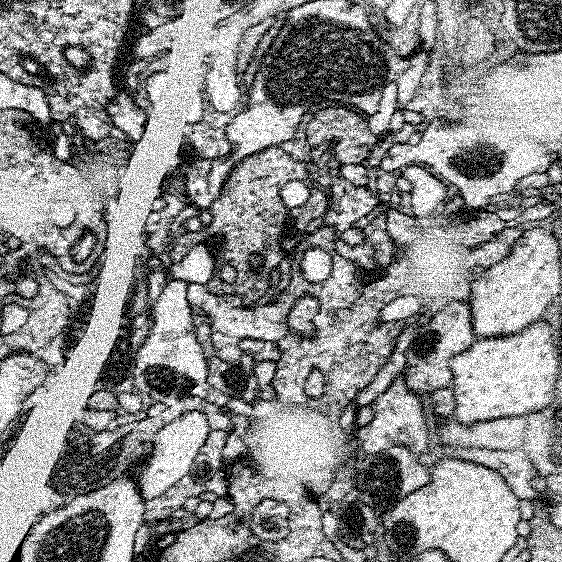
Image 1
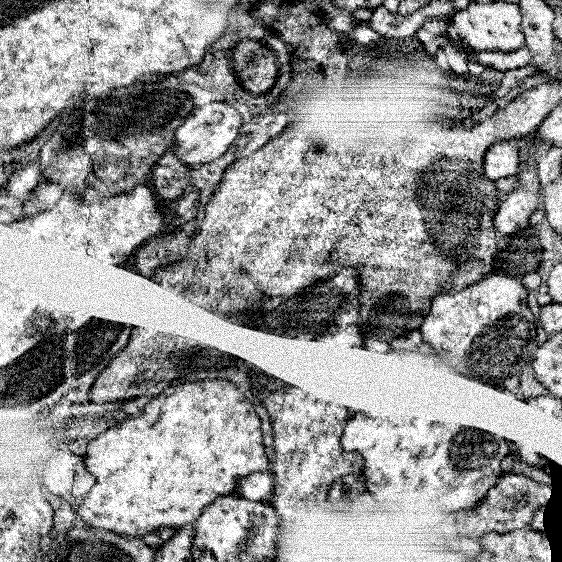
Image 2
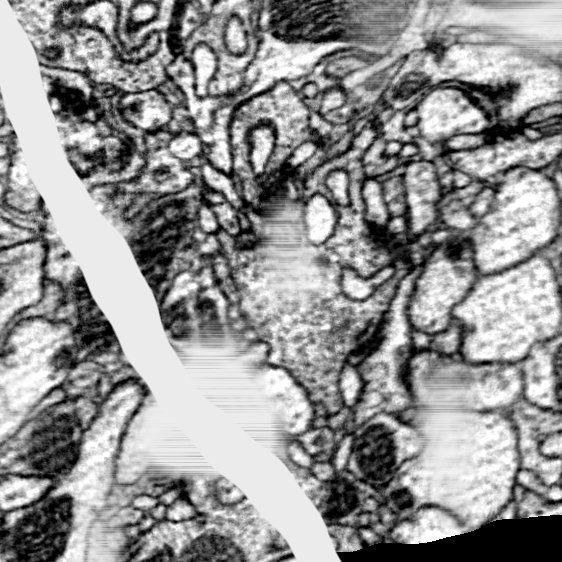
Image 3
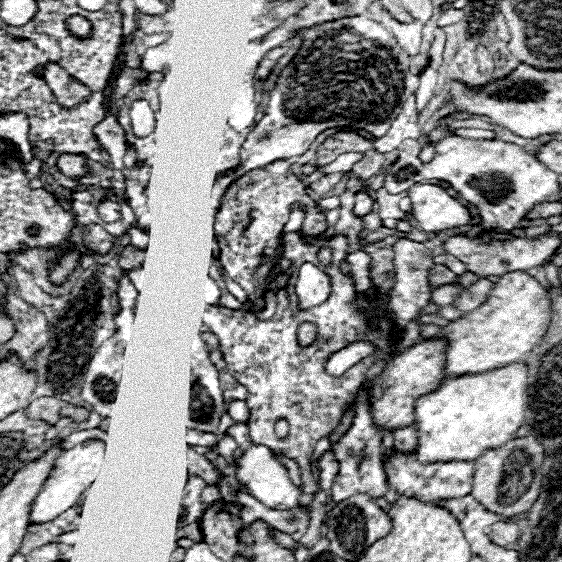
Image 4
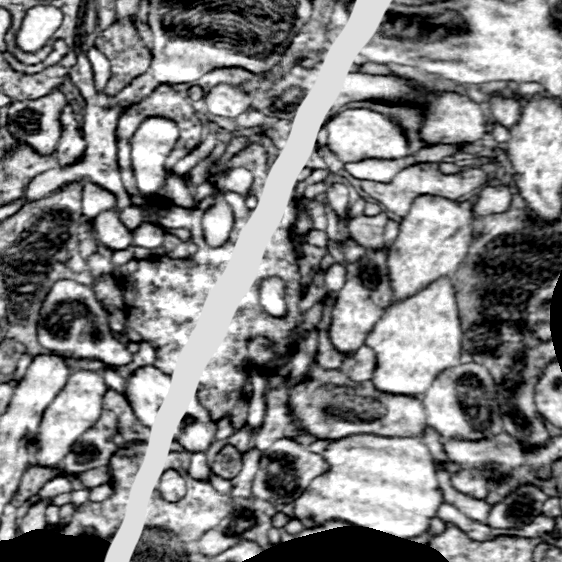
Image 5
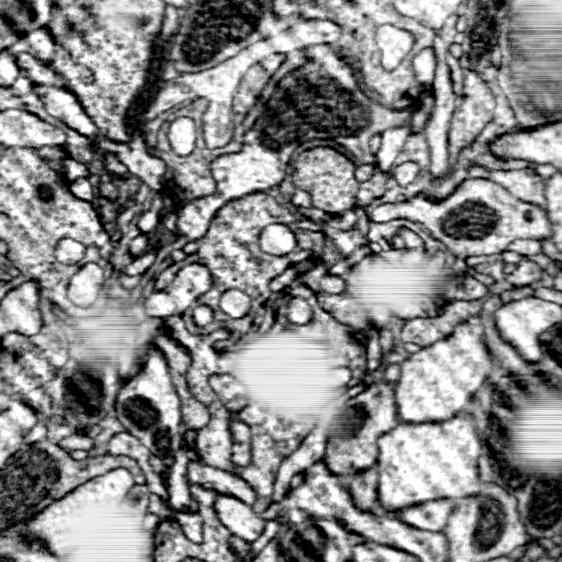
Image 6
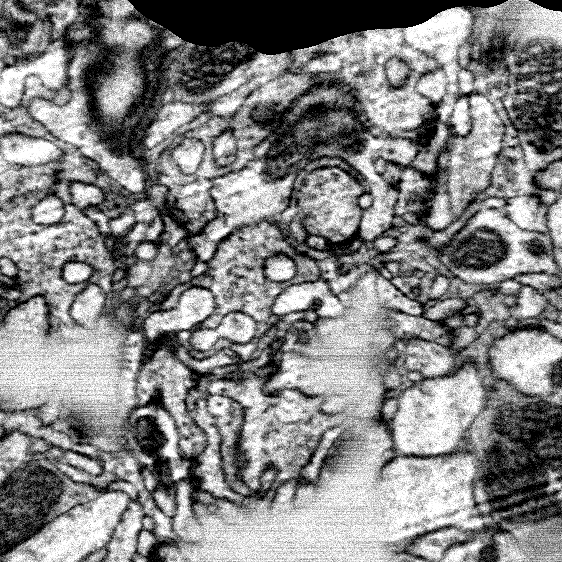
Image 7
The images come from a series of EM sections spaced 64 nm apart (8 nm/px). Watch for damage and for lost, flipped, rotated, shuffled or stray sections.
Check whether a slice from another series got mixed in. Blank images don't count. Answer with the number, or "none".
2

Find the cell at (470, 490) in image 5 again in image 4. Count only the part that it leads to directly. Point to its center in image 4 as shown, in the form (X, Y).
(503, 534)

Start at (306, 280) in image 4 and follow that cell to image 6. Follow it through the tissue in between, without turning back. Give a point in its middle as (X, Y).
(299, 310)

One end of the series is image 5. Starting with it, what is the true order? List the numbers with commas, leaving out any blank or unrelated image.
5, 3, 4, 1, 6, 7

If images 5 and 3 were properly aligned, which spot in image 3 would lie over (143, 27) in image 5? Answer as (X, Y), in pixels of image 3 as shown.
(250, 21)

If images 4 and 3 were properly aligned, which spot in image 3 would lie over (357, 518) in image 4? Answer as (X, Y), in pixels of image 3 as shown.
(384, 436)

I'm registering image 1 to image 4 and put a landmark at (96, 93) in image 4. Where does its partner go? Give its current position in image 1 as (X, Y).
(112, 68)

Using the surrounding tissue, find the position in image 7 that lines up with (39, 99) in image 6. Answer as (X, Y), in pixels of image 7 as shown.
(46, 119)

